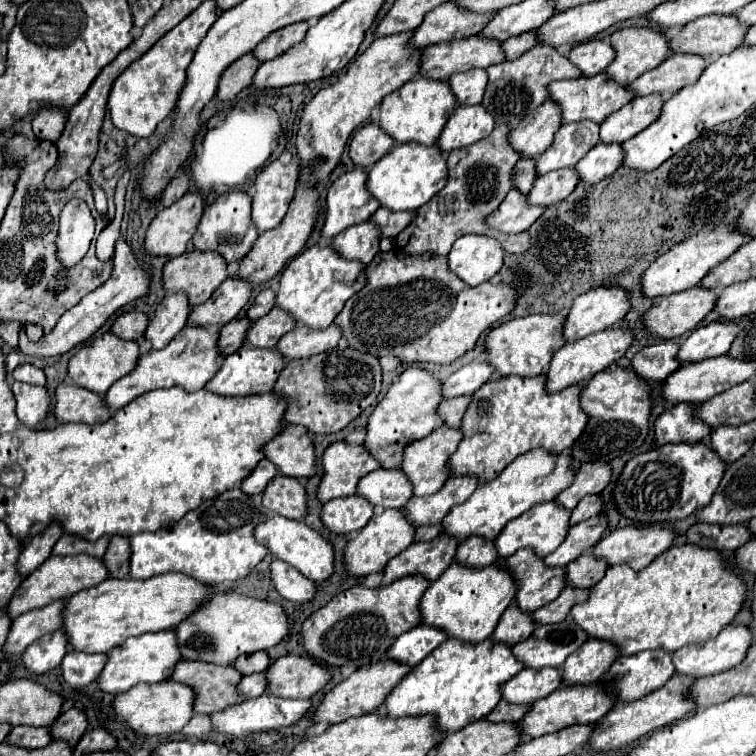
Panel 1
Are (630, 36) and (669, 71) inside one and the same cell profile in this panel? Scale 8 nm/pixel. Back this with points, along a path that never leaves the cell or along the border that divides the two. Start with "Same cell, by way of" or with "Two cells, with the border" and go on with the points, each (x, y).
Two cells, with the border (629, 86), (643, 73), (651, 71), (651, 69), (664, 63), (665, 59), (672, 52)

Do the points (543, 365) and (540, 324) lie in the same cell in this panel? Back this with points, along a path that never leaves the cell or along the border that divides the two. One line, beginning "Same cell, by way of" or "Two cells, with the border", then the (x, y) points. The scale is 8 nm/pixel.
Same cell, by way of (542, 335)

